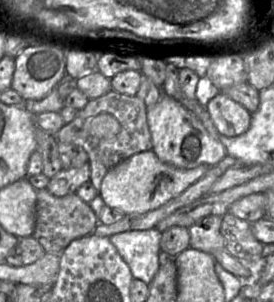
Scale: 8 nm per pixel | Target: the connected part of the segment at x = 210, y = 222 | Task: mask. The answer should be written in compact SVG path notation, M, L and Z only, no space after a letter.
M209 215L195 222L188 228L190 247L214 255L214 252L224 248L224 238L221 235L222 216Z

